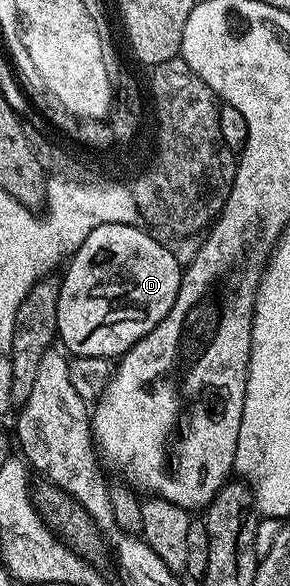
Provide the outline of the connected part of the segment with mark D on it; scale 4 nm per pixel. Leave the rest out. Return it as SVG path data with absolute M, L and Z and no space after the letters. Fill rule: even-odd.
M107 223L105 226L95 227L95 229L83 239L82 245L68 258L67 264L69 263L69 266L66 267L65 274L59 277L60 289L58 291L56 336L59 338L59 341L62 341L60 344L64 346L72 356L99 356L108 359L120 358L121 354L127 352L136 341L143 339L143 335L147 335L152 331L167 315L167 311L171 311L171 307L175 303L177 292L181 286L181 274L183 272L182 262L177 262L176 255L173 254L163 242L156 241L151 234L144 233L141 228L142 226L140 224L124 225L123 223Z

